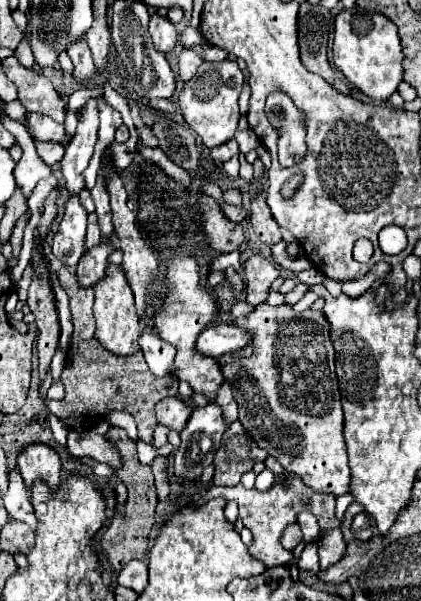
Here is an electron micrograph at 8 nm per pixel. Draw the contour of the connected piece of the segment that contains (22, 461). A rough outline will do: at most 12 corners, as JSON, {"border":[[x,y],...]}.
{"border":[[30,444],[18,456],[28,490],[44,480],[60,488],[60,458],[44,444]]}

